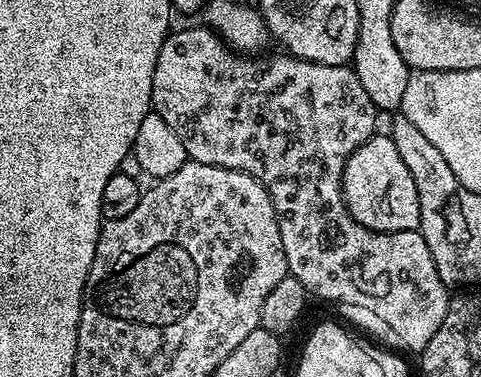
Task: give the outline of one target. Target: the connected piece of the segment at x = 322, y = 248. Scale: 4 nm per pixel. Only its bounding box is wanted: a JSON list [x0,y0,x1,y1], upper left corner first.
[151,26,451,354]

